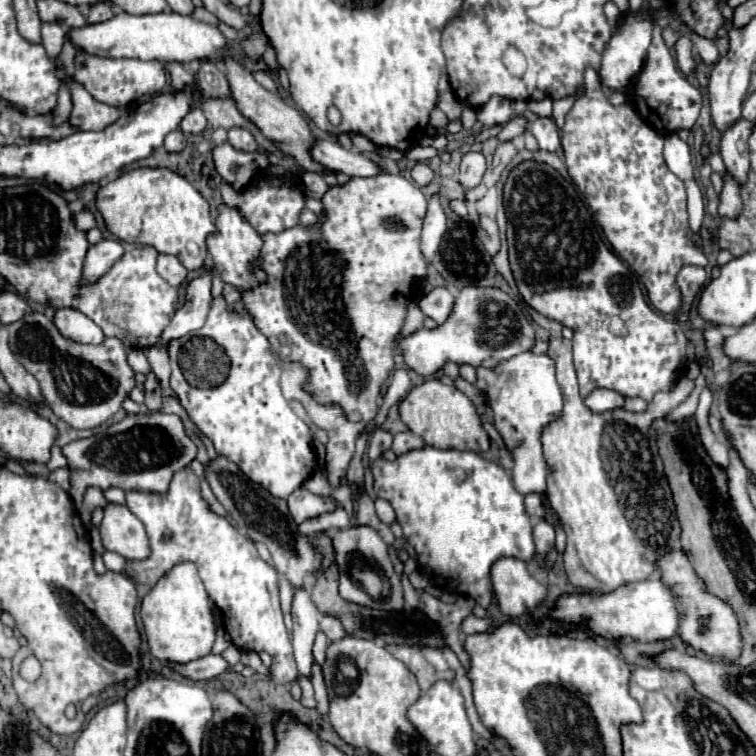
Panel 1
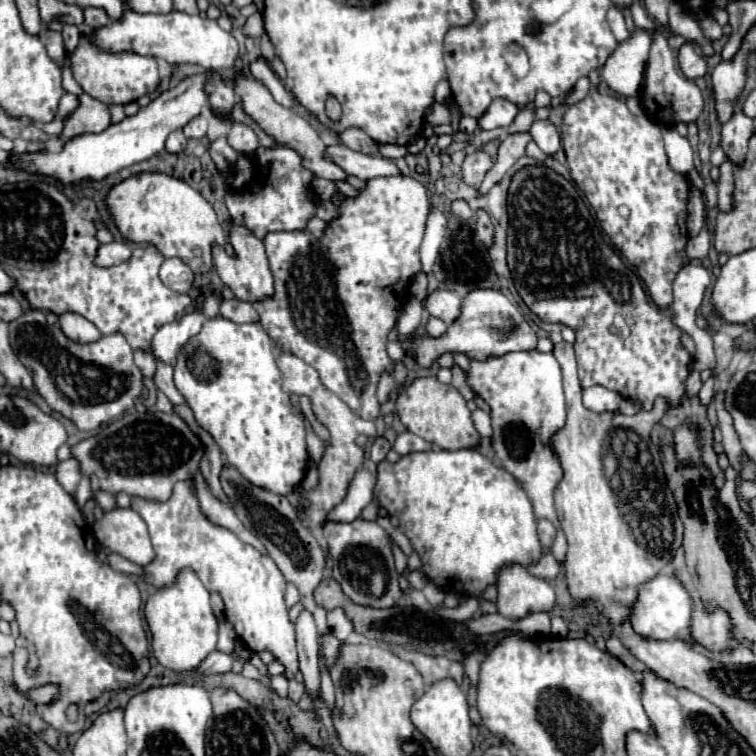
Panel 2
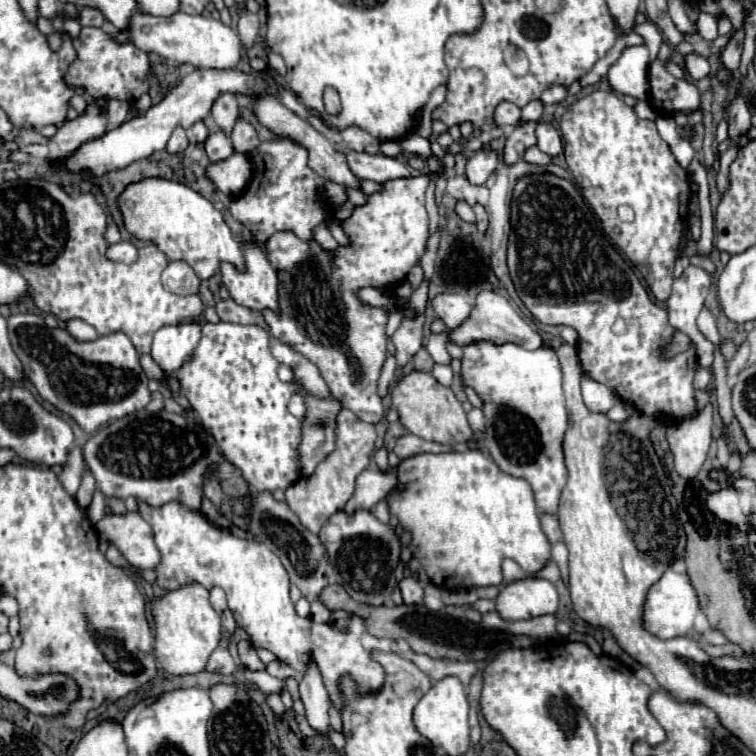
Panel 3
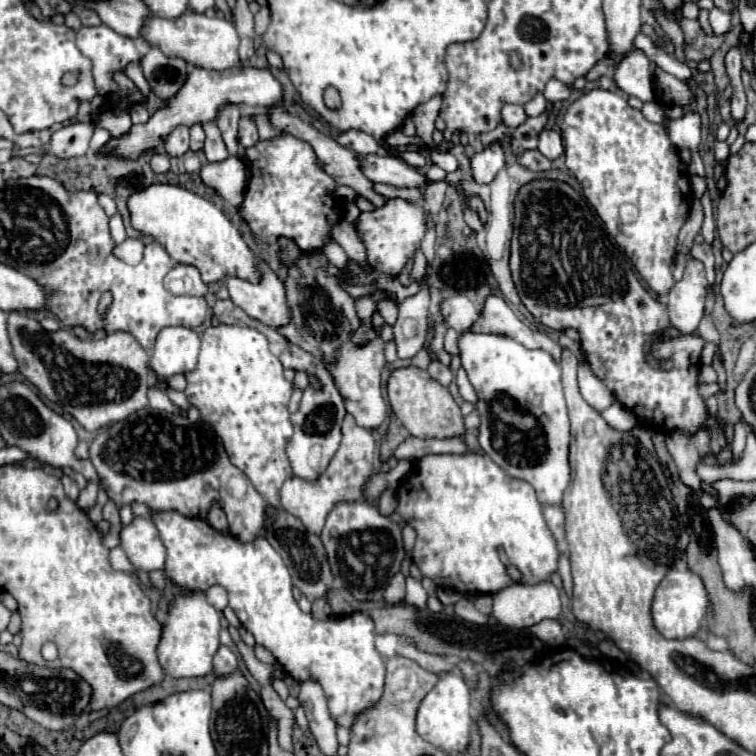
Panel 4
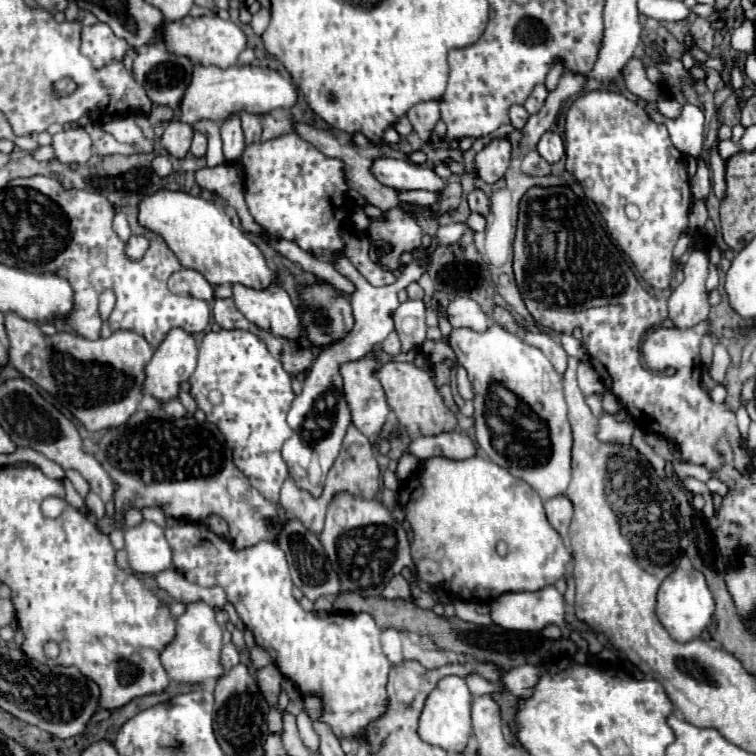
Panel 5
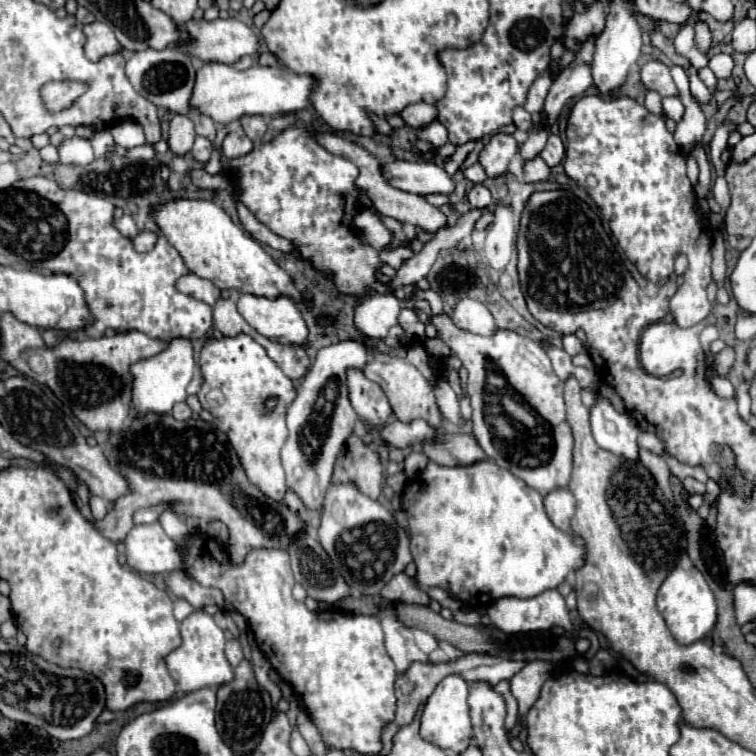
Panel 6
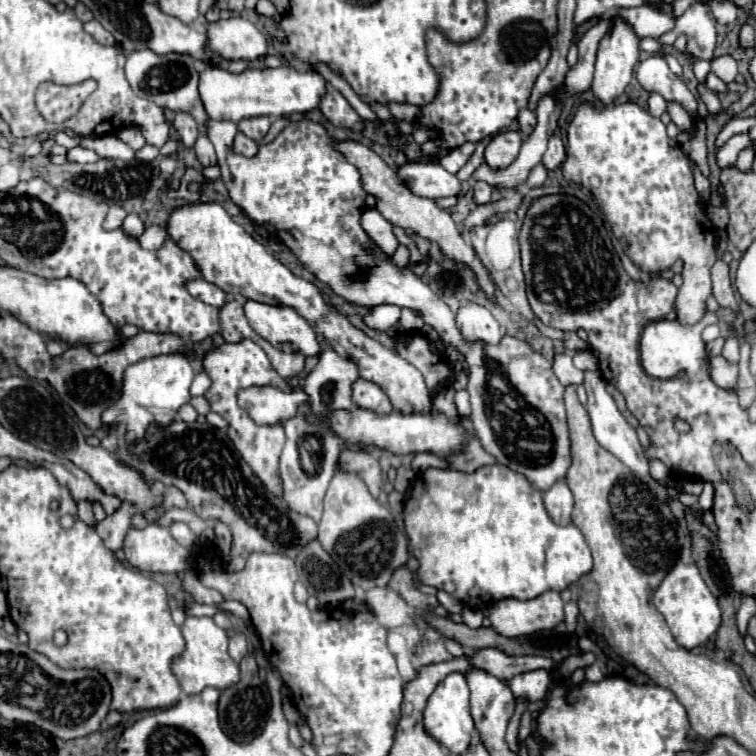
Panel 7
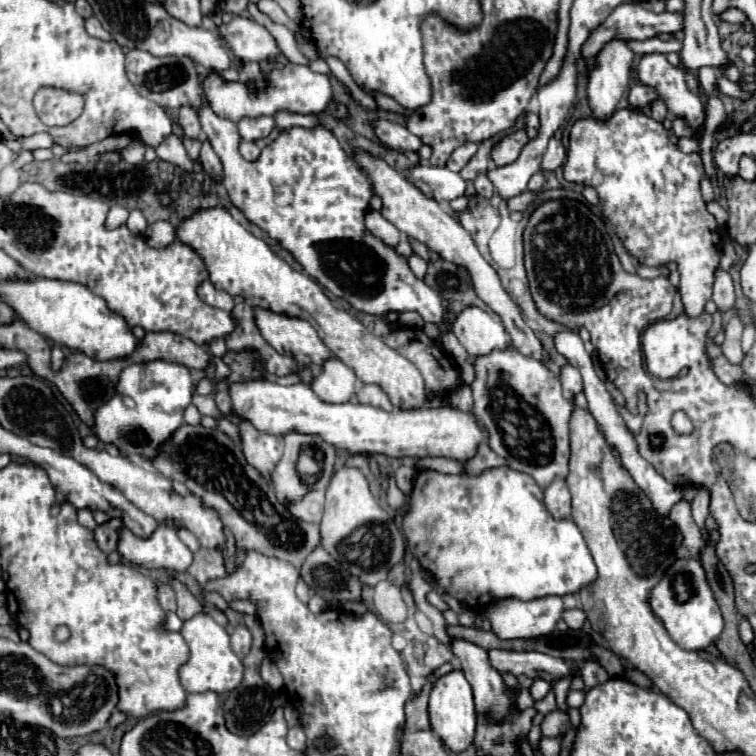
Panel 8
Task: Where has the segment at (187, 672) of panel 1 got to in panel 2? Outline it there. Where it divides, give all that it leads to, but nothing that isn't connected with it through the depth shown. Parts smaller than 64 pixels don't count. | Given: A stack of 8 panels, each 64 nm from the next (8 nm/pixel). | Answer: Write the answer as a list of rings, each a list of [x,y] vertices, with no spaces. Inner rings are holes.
[[[214,650],[212,654],[208,654],[204,658],[204,664],[200,664],[200,668],[196,668],[196,672],[204,674],[204,676],[224,674],[224,672],[230,672],[230,670],[232,670],[232,658],[230,658],[230,654],[224,654],[224,652],[218,652],[218,650]]]

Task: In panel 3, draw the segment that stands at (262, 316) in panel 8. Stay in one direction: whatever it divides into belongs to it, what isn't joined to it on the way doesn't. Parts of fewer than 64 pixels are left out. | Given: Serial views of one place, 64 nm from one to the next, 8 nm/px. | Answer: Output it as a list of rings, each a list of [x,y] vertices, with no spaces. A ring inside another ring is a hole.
[[[242,242],[242,252],[244,252],[244,264],[246,264],[244,272],[240,272],[238,268],[232,268],[232,264],[220,264],[220,276],[226,288],[230,290],[230,296],[238,304],[250,310],[258,310],[258,312],[262,312],[264,308],[278,310],[278,276],[270,266],[264,250],[256,242]]]

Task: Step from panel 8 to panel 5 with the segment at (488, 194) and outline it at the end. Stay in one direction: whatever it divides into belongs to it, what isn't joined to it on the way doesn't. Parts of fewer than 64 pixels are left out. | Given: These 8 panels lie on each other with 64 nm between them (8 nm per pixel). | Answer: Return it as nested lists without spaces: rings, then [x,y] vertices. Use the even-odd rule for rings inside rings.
[[[476,188],[474,192],[470,192],[468,194],[468,204],[470,204],[470,210],[472,212],[478,212],[482,216],[488,214],[488,198],[486,198],[486,194],[482,190]]]

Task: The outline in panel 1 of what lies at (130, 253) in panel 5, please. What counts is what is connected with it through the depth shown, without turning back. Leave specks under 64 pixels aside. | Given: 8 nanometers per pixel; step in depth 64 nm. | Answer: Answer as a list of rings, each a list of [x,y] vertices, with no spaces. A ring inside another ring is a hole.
[[[100,240],[88,250],[88,256],[84,258],[84,284],[92,284],[92,280],[98,280],[112,268],[116,260],[120,260],[124,254],[124,248],[116,240]]]

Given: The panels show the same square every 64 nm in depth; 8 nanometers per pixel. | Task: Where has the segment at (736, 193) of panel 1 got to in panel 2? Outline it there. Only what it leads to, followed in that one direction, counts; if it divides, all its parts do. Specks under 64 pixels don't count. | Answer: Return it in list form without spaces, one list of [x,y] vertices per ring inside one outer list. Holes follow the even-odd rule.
[[[726,160],[720,166],[720,180],[718,180],[718,210],[730,212],[734,204],[734,176],[732,176],[732,164]]]

